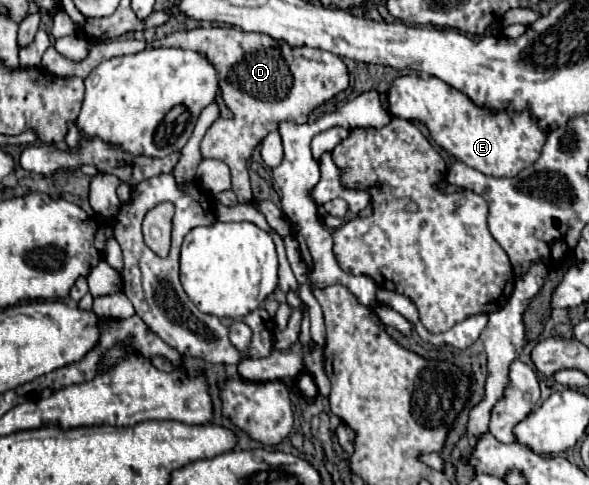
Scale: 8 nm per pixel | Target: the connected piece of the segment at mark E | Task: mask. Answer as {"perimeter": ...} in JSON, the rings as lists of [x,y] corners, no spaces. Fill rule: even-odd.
{"perimeter":[[[414,74],[394,78],[388,90],[388,112],[396,118],[418,120],[430,130],[432,140],[440,148],[488,176],[516,176],[536,162],[546,142],[546,134],[534,124],[530,112],[520,112],[520,116],[490,116],[490,112],[474,108],[468,96],[434,76],[428,80]]]}

